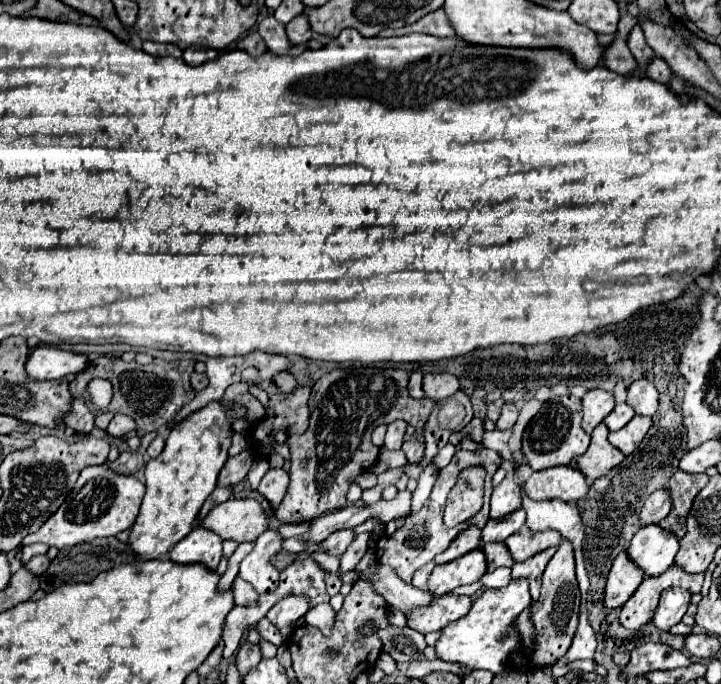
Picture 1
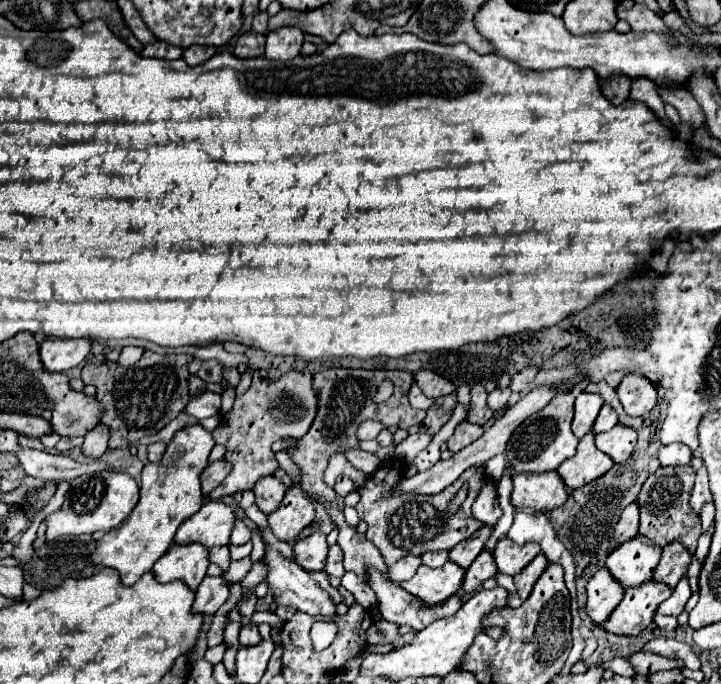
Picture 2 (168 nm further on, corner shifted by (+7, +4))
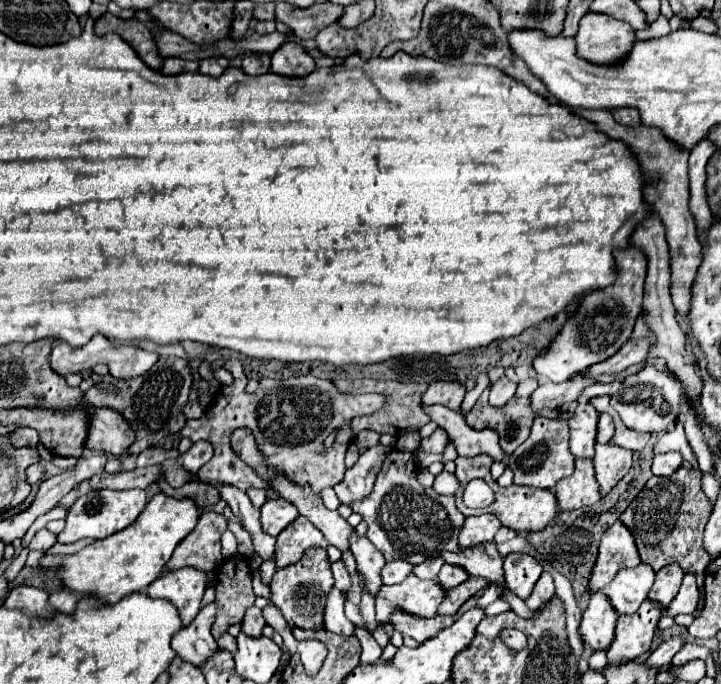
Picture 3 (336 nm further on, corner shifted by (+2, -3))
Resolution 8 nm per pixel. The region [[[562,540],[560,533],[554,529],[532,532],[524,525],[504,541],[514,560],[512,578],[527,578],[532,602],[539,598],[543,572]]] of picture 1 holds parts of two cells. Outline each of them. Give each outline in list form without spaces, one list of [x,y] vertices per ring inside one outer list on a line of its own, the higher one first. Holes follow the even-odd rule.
[[[526,525],[522,526],[518,532],[513,533],[505,539],[508,552],[513,556],[514,562],[527,560],[550,547],[556,548],[562,543],[562,536],[554,529],[543,532],[532,532]]]
[[[550,547],[540,553],[535,553],[534,556],[528,557],[525,561],[514,562],[511,566],[512,578],[524,577],[529,581],[532,602],[539,598],[543,572],[545,572],[554,553],[556,553],[556,548]]]

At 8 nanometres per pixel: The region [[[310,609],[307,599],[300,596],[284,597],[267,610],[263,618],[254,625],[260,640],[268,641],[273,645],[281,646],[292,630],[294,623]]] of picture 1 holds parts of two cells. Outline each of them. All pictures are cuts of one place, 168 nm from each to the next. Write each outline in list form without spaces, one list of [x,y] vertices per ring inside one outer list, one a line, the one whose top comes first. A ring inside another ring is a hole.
[[[300,596],[284,597],[275,603],[270,610],[264,614],[270,623],[280,632],[280,635],[287,640],[294,630],[294,623],[310,609],[307,599]]]
[[[265,616],[254,625],[254,628],[256,633],[260,635],[260,640],[268,641],[276,646],[281,646],[286,643],[286,640],[280,635],[278,629],[276,629]]]

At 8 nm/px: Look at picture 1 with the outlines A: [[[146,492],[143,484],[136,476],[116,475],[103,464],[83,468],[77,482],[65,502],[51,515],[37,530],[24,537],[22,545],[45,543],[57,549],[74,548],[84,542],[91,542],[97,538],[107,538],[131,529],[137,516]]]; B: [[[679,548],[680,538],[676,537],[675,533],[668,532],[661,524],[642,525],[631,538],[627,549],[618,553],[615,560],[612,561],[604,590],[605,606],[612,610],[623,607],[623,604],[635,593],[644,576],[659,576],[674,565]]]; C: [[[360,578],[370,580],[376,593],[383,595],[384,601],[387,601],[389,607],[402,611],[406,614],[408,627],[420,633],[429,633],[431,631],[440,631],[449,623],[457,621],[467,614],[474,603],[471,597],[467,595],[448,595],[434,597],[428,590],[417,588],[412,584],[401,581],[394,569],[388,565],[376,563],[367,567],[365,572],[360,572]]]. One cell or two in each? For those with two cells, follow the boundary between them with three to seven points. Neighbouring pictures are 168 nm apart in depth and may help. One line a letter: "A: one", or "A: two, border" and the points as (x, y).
A: one
B: two, border (626, 549), (627, 557), (644, 575)
C: two, border (435, 597), (429, 604), (422, 605), (406, 614)

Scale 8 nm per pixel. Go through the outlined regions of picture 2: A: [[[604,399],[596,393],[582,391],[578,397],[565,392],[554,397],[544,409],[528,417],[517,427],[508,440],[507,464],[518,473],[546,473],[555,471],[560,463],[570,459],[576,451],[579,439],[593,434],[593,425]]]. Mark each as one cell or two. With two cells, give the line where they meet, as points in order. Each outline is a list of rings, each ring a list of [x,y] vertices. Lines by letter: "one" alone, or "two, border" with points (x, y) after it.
A: two, border (575, 398), (570, 428), (578, 440)

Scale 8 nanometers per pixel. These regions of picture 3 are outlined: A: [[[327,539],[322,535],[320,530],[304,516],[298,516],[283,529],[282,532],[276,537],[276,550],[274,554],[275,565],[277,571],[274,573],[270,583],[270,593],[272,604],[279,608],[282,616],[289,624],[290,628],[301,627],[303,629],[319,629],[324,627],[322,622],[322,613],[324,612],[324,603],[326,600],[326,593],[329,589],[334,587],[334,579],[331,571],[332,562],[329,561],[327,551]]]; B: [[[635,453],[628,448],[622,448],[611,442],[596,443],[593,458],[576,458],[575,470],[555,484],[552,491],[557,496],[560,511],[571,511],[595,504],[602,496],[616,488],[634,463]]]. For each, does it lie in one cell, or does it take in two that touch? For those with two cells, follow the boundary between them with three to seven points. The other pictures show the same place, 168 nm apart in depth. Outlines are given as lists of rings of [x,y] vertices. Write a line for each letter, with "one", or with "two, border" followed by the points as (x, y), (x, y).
A: two, border (325, 549), (318, 545), (312, 546), (293, 563), (277, 568)
B: two, border (592, 459), (596, 481), (602, 495)

